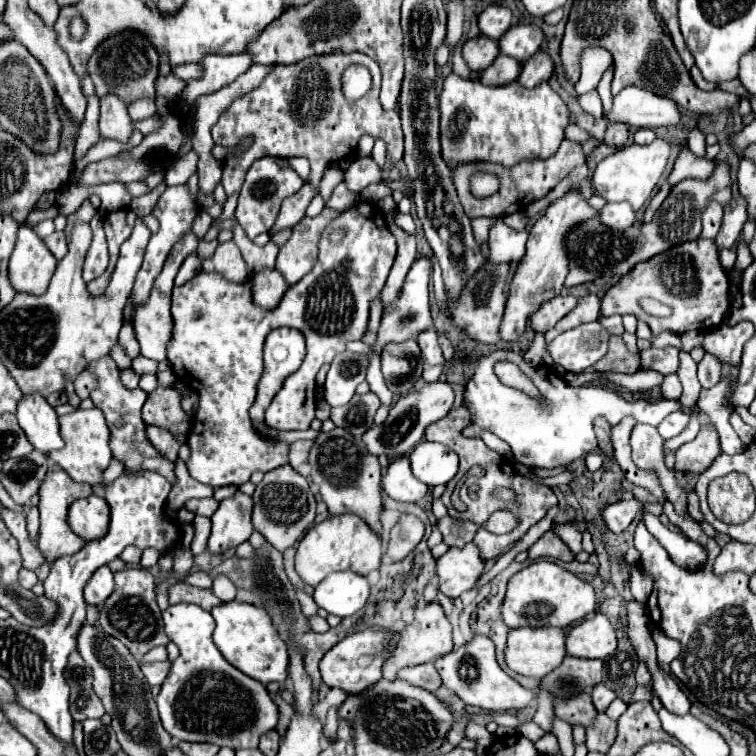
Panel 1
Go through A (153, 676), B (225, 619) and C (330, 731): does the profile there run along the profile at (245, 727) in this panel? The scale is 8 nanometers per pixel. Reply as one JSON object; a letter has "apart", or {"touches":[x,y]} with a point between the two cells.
{"A":{"touches":[168,673]},"B":{"touches":[225,657]},"C":"apart"}

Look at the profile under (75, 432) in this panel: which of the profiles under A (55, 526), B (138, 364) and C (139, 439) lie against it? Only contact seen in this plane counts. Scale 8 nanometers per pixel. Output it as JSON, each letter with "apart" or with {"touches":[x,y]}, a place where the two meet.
{"A":{"touches":[71,476]},"B":"apart","C":{"touches":[108,428]}}

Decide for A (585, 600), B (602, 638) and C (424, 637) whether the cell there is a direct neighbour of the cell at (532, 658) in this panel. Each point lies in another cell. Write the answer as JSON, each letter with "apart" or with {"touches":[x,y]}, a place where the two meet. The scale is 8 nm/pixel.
{"A":{"touches":[538,627]},"B":{"touches":[565,644]},"C":"apart"}

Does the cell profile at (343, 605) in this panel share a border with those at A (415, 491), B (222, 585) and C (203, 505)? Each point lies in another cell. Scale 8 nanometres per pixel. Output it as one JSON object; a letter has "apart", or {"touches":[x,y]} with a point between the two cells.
{"A":"apart","B":"apart","C":"apart"}

